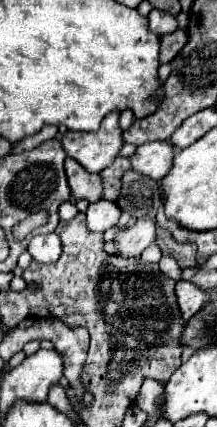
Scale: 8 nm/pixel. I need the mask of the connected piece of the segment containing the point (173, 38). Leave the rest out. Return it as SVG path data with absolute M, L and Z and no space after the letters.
M178 29L168 35L160 35L160 63L170 63L174 55L184 47L186 43L186 31Z

